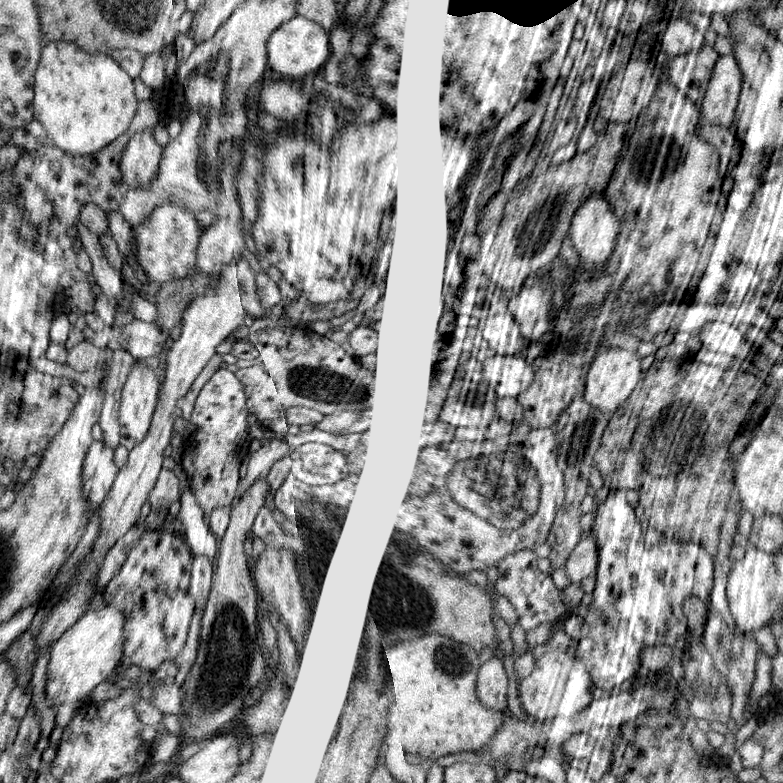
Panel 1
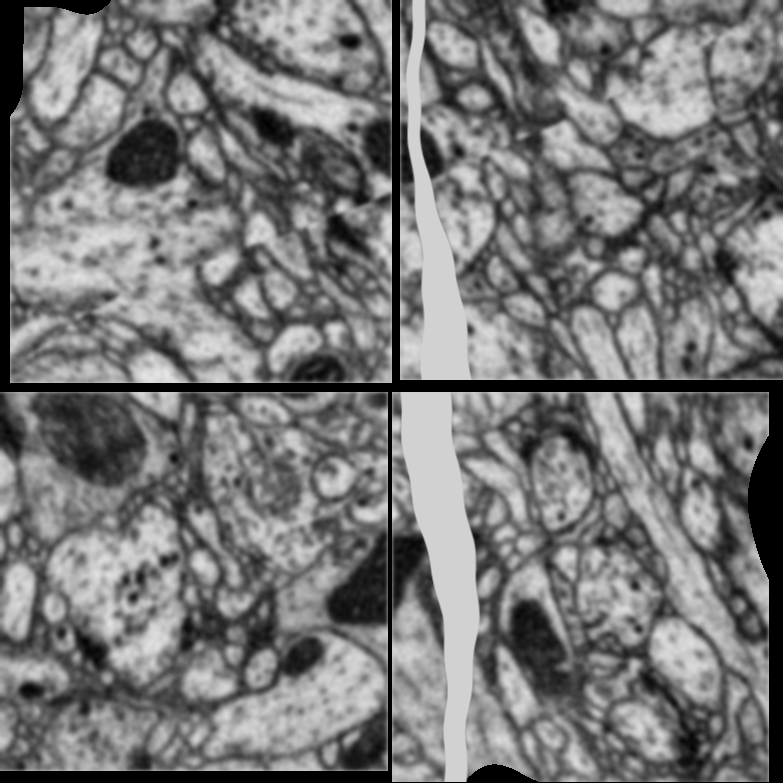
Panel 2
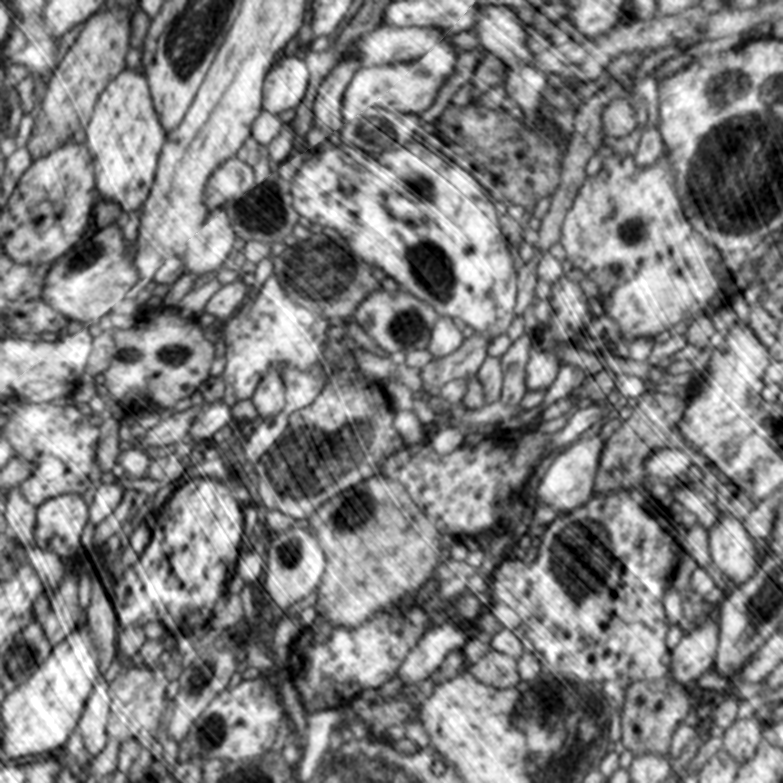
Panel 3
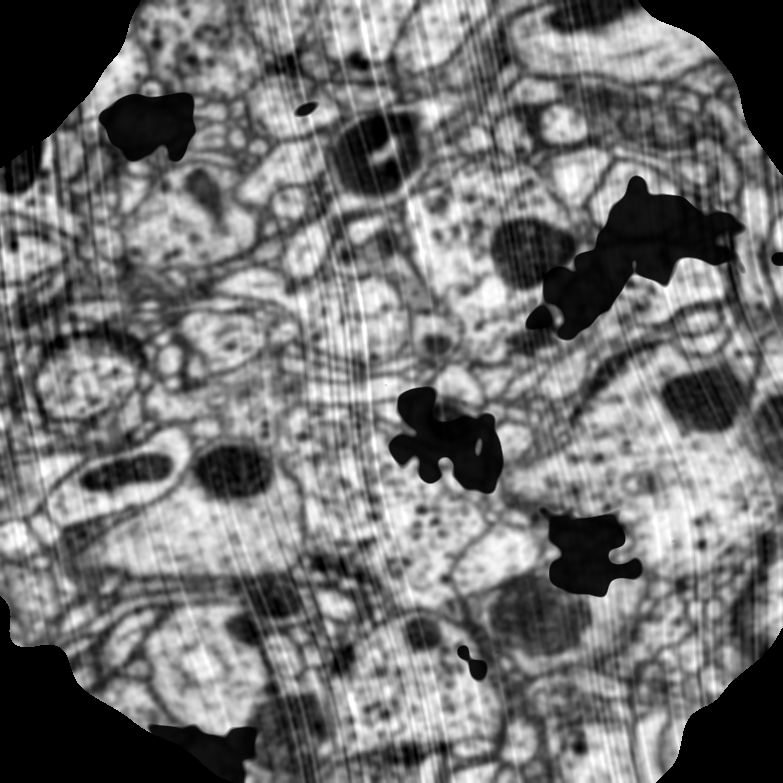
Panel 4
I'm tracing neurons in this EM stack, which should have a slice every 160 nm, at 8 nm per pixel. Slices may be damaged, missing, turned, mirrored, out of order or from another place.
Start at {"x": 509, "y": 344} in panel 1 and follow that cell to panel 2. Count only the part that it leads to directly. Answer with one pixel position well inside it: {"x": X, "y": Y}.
{"x": 279, "y": 289}

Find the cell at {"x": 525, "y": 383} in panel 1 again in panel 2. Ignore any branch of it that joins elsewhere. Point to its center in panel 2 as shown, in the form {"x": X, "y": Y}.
{"x": 300, "y": 338}

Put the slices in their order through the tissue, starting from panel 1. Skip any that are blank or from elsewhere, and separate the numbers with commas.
1, 2, 4, 3

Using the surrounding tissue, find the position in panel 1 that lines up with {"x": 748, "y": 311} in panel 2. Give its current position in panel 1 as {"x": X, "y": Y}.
{"x": 36, "y": 352}

